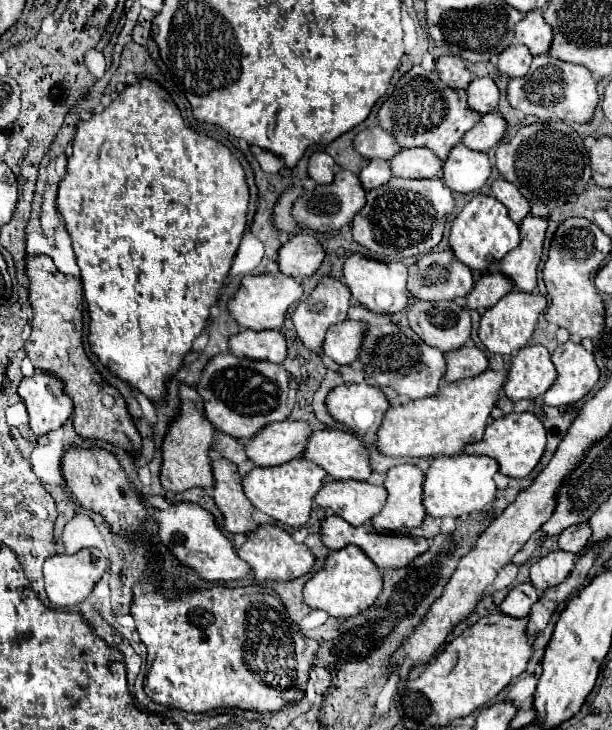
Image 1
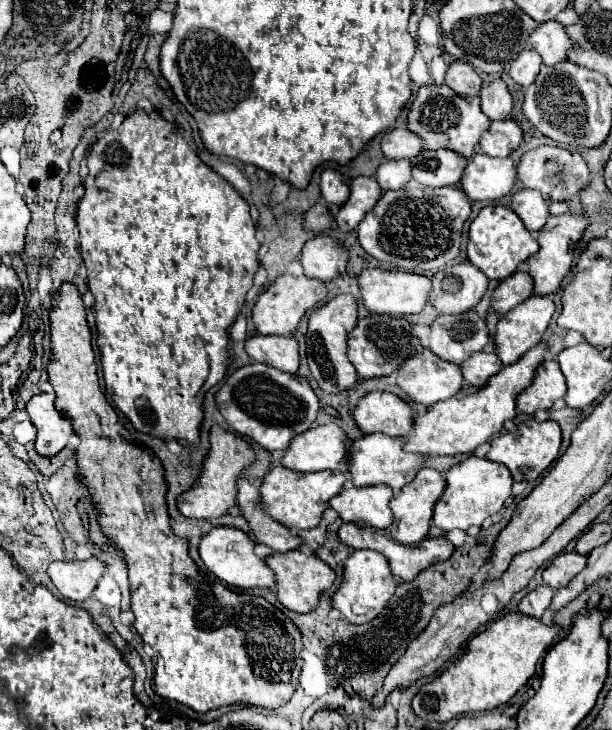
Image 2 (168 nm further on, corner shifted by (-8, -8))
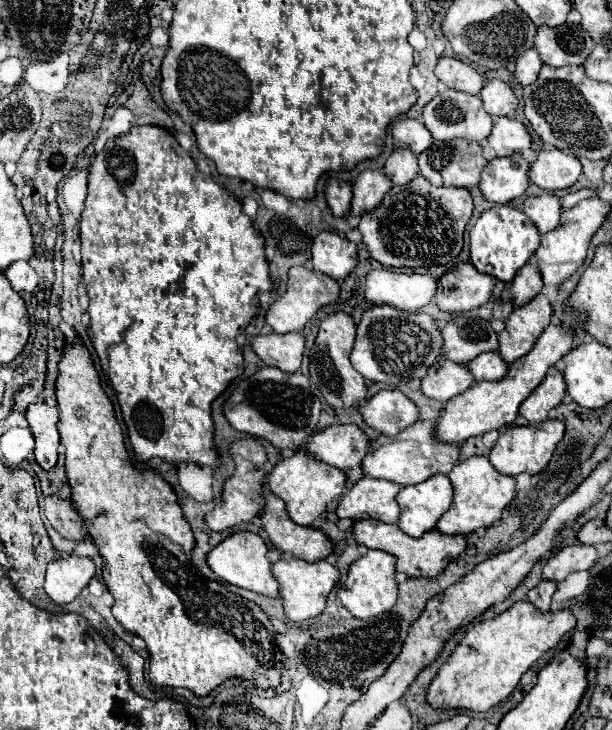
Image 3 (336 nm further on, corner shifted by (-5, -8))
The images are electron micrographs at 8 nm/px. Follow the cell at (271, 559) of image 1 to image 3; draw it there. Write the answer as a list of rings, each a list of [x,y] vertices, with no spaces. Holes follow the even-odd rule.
[[[281,558],[279,562],[275,562],[273,564],[273,576],[281,584],[285,614],[287,614],[289,620],[295,620],[295,622],[319,616],[325,610],[329,592],[333,590],[333,586],[341,578],[339,570],[333,564],[329,564],[327,560],[305,562],[305,560],[299,560],[299,558]]]

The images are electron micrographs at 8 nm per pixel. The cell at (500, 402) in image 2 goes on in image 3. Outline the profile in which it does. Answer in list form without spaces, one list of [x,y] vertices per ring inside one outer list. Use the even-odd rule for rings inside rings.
[[[549,324],[539,336],[539,340],[535,342],[535,346],[531,348],[531,352],[521,356],[509,366],[509,372],[505,378],[495,380],[495,382],[475,382],[469,390],[449,400],[439,416],[435,438],[445,440],[449,444],[451,442],[461,444],[471,436],[479,436],[491,430],[501,430],[503,426],[513,424],[521,402],[543,382],[547,370],[555,366],[571,350],[573,336],[575,336],[573,330],[567,330],[561,324]]]

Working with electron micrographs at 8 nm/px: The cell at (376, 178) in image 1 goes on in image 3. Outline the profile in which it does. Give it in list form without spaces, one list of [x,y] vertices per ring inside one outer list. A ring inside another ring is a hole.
[[[409,148],[393,150],[393,154],[387,158],[383,172],[393,184],[409,184],[419,174],[417,154],[413,154]]]

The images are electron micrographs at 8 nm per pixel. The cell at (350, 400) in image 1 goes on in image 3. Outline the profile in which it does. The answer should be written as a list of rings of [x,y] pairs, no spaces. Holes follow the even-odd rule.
[[[381,390],[359,408],[363,420],[383,436],[395,436],[419,420],[419,410],[399,390]]]

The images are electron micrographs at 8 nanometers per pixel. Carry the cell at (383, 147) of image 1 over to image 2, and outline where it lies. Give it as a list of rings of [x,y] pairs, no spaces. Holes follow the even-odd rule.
[[[394,128],[384,134],[380,148],[388,160],[410,160],[420,152],[420,138],[406,128]]]

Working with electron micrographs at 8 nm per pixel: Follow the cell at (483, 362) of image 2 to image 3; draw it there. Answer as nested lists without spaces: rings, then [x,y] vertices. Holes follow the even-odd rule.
[[[485,352],[485,354],[477,356],[477,358],[473,358],[467,366],[473,372],[475,382],[501,380],[509,370],[509,364],[501,358],[499,352]]]

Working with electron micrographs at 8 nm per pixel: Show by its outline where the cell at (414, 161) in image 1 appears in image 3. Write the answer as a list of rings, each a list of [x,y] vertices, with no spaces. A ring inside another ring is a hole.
[[[453,138],[449,142],[435,142],[431,148],[419,154],[419,172],[435,186],[461,186],[475,188],[485,168],[487,158],[483,156],[483,146],[479,142],[469,142],[465,138]]]

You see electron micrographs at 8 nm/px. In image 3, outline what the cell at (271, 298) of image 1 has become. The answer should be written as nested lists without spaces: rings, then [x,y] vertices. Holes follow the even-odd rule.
[[[293,266],[289,270],[289,284],[287,284],[287,292],[283,294],[283,298],[279,298],[267,312],[267,324],[279,332],[279,334],[287,334],[287,332],[299,332],[305,328],[305,324],[315,316],[315,312],[327,304],[333,304],[339,298],[339,290],[341,284],[331,278],[325,276],[321,272],[309,270],[305,266]]]

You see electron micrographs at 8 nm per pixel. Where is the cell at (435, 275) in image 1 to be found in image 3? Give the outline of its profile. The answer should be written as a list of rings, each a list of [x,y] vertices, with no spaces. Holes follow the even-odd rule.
[[[461,262],[439,278],[435,302],[443,312],[465,312],[483,306],[495,288],[495,278],[477,272],[471,262]]]

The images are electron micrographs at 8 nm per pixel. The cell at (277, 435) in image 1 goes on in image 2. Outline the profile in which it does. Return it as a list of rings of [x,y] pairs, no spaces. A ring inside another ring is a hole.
[[[336,424],[308,428],[290,440],[280,464],[296,472],[340,470],[346,472],[348,438]]]

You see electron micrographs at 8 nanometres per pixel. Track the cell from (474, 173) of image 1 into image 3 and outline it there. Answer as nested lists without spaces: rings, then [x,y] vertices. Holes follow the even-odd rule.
[[[521,154],[495,158],[485,166],[479,188],[487,200],[497,204],[519,198],[529,188],[529,164]]]

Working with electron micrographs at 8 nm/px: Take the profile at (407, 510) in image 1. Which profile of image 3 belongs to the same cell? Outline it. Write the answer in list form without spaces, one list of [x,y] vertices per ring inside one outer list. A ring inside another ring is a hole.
[[[437,474],[417,486],[405,486],[397,494],[401,508],[399,528],[409,536],[421,536],[435,528],[439,516],[449,508],[453,496],[451,480],[445,474]]]

